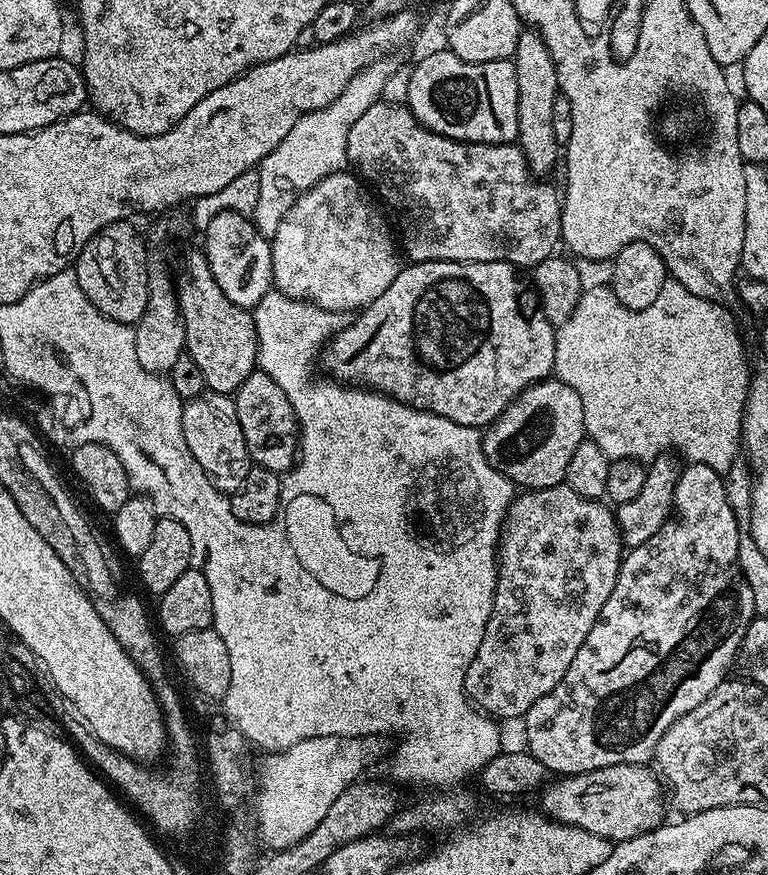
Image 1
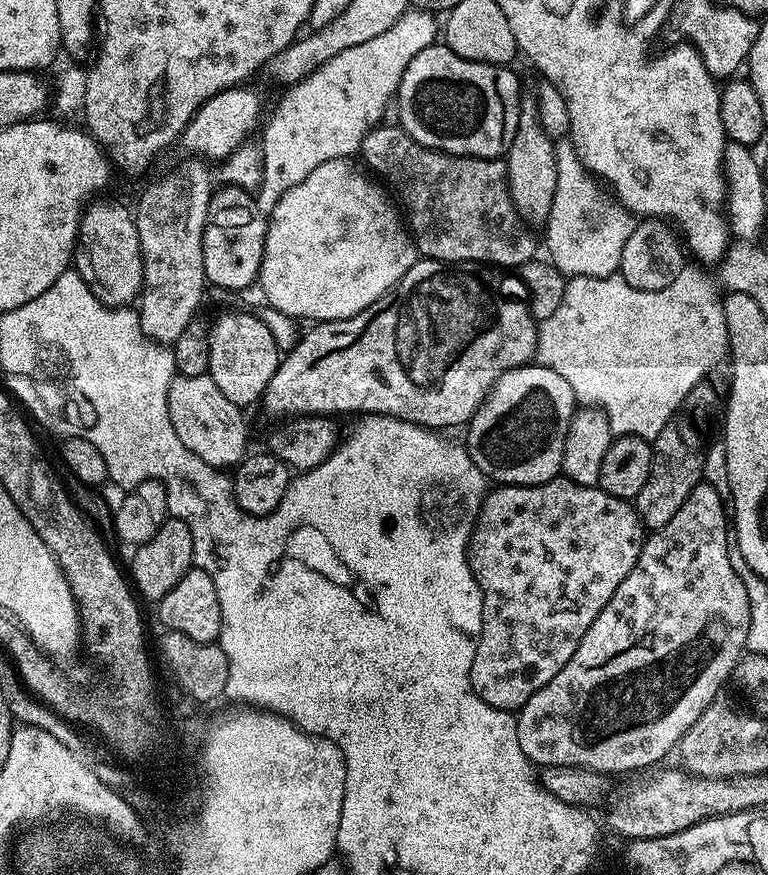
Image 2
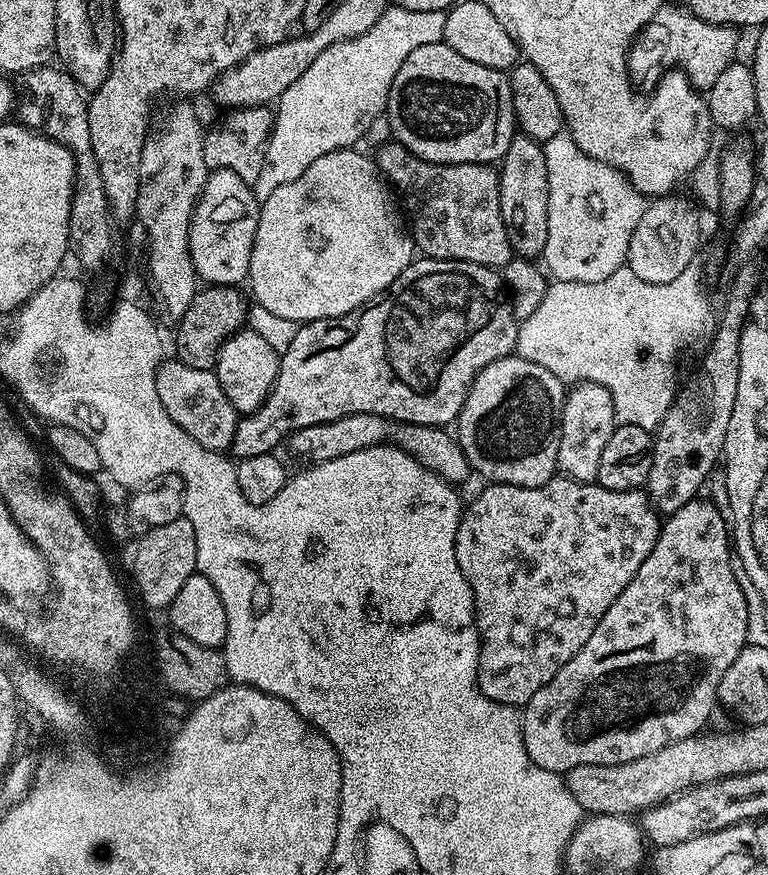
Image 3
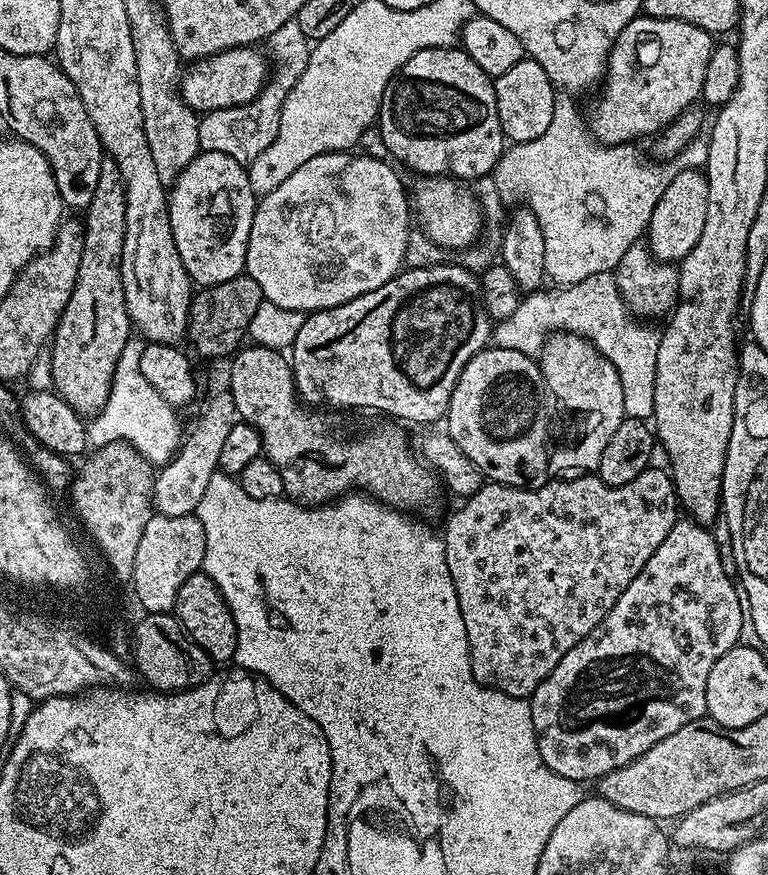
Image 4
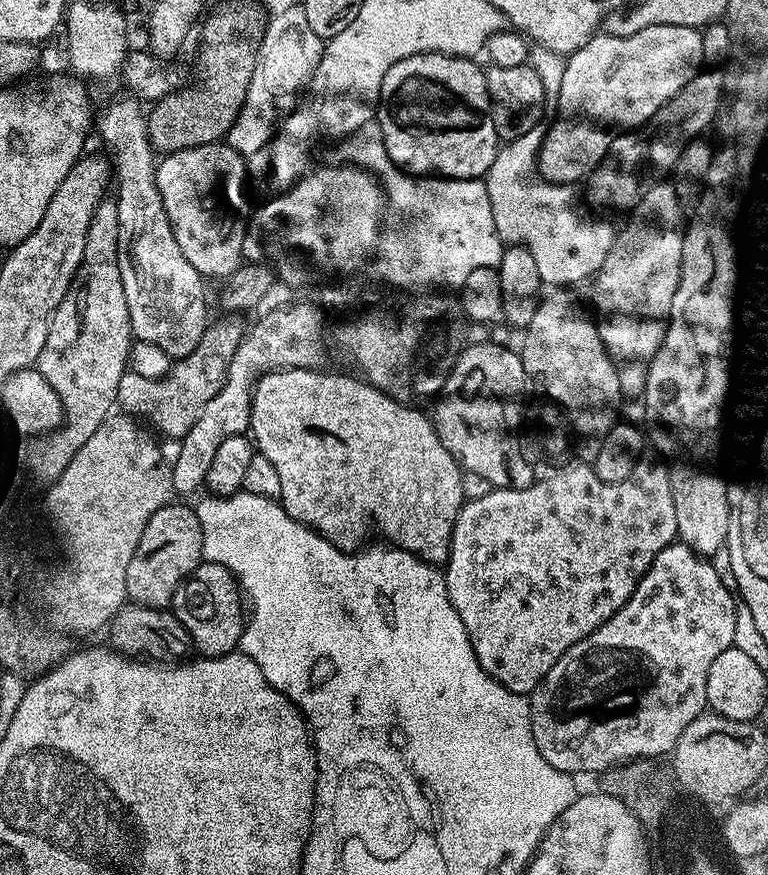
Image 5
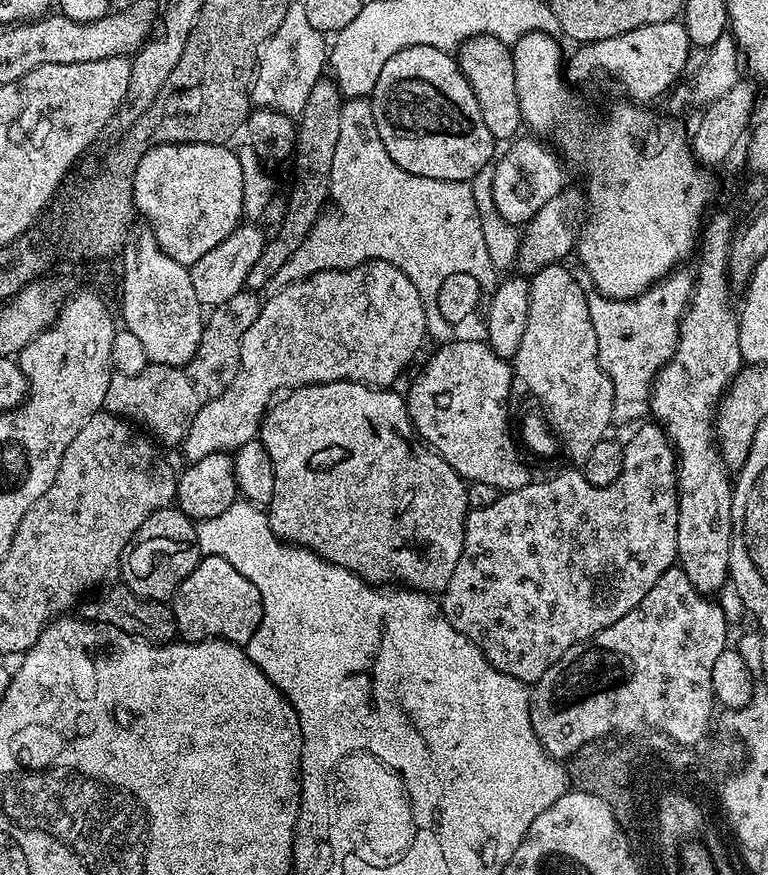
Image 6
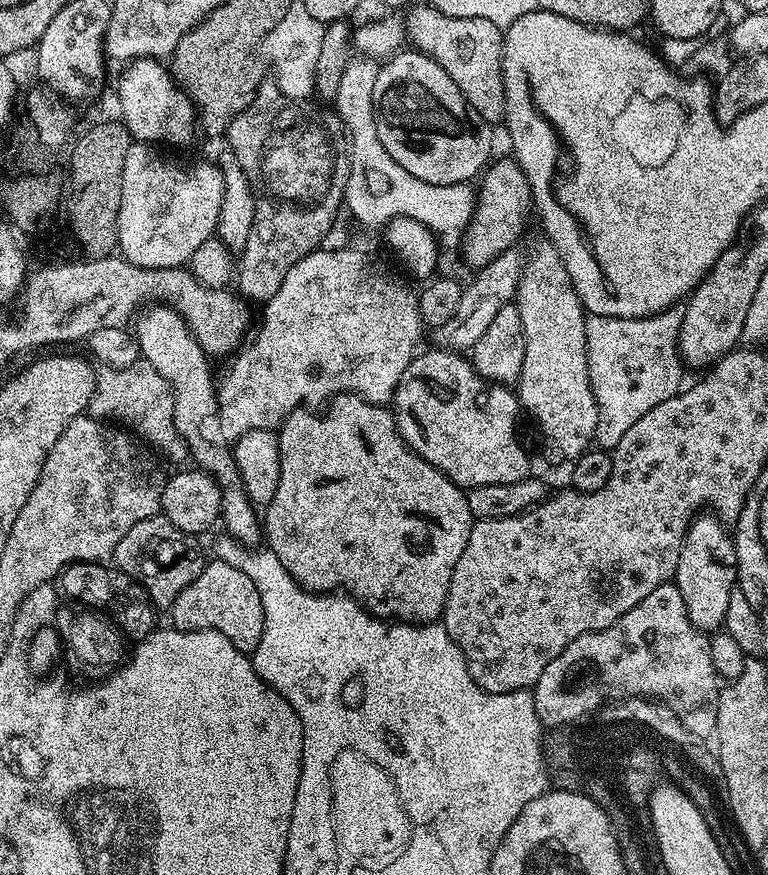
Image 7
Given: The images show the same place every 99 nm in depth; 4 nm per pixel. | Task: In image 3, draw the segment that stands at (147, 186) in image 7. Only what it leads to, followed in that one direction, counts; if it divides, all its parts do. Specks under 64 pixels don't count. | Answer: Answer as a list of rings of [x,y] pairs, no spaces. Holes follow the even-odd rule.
[[[230,169],[209,171],[208,181],[200,195],[200,201],[190,222],[190,258],[196,267],[197,277],[212,286],[236,286],[247,281],[250,254],[254,246],[254,234],[258,230],[261,201],[256,199],[253,185],[247,184]]]

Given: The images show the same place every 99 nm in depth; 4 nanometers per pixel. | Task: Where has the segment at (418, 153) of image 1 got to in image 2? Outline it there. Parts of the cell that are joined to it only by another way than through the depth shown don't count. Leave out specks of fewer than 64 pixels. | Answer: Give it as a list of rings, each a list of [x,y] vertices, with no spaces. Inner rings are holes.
[[[377,126],[371,128],[362,138],[359,155],[361,157],[364,156],[365,162],[377,172],[375,175],[387,185],[390,192],[390,187],[392,187],[393,193],[391,192],[391,195],[394,197],[395,203],[398,205],[399,211],[406,221],[406,227],[412,237],[412,242],[415,244],[417,253],[419,253],[421,257],[445,262],[472,262],[468,260],[481,260],[484,264],[505,264],[506,267],[513,267],[512,269],[515,269],[517,266],[525,264],[527,260],[533,259],[533,257],[537,255],[536,240],[532,237],[531,232],[533,229],[529,227],[523,217],[520,216],[514,206],[514,202],[510,198],[510,190],[508,189],[508,166],[503,159],[483,160],[477,156],[452,156],[449,152],[435,152],[433,148],[422,146],[417,140],[410,138],[410,134],[399,126]]]

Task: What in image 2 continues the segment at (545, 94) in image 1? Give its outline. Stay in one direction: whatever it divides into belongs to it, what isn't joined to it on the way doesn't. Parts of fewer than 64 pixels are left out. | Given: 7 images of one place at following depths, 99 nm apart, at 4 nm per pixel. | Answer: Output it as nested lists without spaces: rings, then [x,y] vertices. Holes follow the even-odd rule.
[[[521,95],[518,126],[506,153],[510,198],[520,216],[534,226],[537,226],[536,224],[543,225],[547,221],[558,187],[556,145],[552,137],[546,134],[546,130],[542,130],[538,110],[538,101],[535,95]]]

